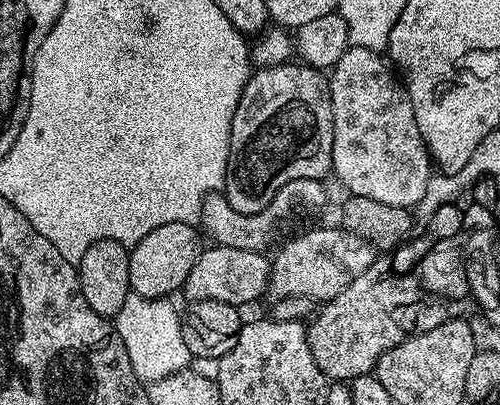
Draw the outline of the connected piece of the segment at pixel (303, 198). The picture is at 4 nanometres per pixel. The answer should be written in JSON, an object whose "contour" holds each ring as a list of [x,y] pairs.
{"contour":[[[299,179],[290,181],[290,185],[282,185],[270,201],[270,205],[264,211],[259,211],[257,215],[247,215],[238,213],[230,205],[230,201],[222,193],[213,193],[206,197],[200,214],[199,226],[203,234],[208,235],[213,244],[229,247],[230,249],[246,249],[247,251],[263,252],[264,247],[272,243],[272,238],[276,235],[276,230],[280,227],[280,222],[287,217],[291,211],[316,211],[319,207],[324,207],[328,203],[328,195],[324,192],[325,184],[318,179]]]}

